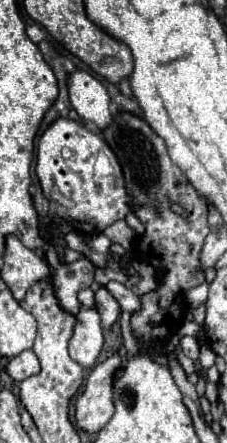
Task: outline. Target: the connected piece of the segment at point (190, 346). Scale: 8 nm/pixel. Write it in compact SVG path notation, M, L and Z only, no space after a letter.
M183 337L183 339L181 339L181 349L183 349L183 353L185 353L187 357L191 357L193 361L199 359L199 343L197 343L195 337Z

